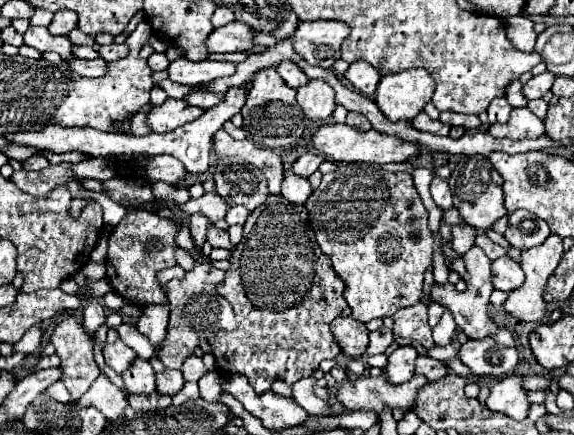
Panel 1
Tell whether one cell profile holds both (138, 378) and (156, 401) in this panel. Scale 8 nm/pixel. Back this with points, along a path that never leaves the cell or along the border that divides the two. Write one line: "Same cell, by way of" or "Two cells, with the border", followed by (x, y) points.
Two cells, with the border (128, 395), (147, 396), (157, 392)

